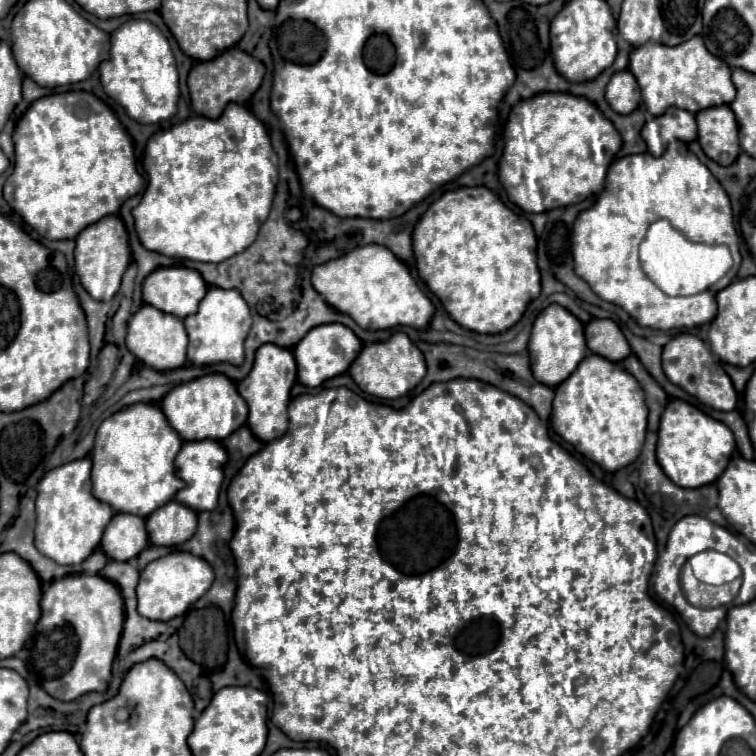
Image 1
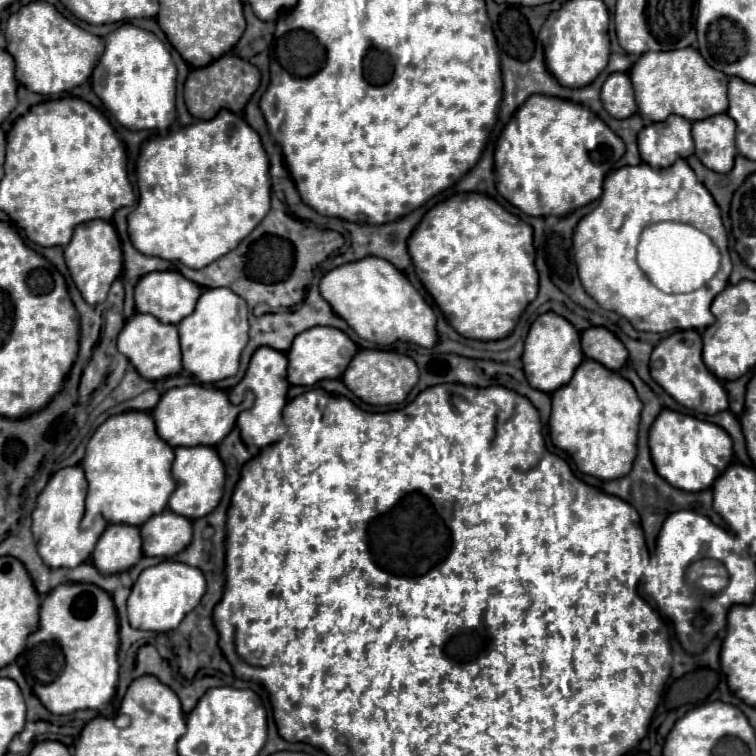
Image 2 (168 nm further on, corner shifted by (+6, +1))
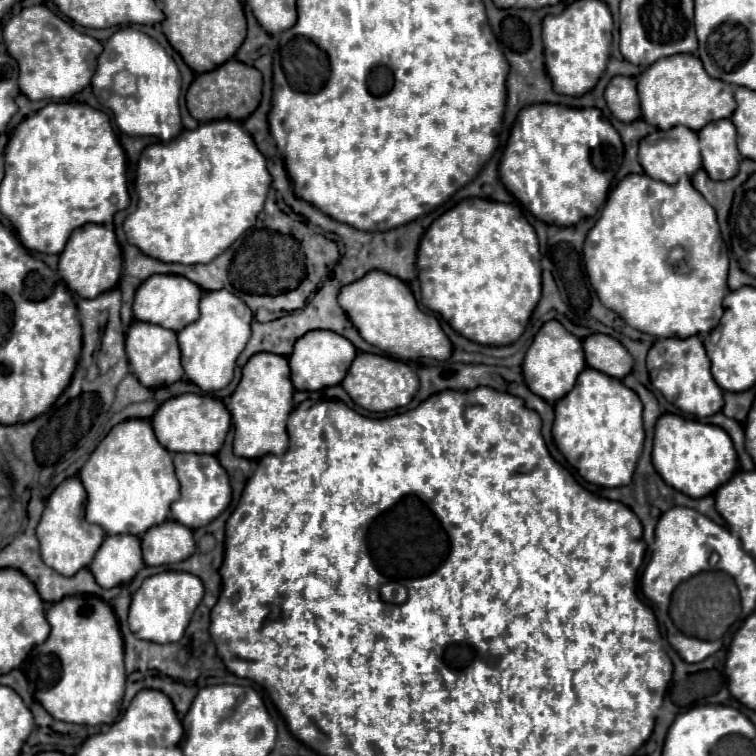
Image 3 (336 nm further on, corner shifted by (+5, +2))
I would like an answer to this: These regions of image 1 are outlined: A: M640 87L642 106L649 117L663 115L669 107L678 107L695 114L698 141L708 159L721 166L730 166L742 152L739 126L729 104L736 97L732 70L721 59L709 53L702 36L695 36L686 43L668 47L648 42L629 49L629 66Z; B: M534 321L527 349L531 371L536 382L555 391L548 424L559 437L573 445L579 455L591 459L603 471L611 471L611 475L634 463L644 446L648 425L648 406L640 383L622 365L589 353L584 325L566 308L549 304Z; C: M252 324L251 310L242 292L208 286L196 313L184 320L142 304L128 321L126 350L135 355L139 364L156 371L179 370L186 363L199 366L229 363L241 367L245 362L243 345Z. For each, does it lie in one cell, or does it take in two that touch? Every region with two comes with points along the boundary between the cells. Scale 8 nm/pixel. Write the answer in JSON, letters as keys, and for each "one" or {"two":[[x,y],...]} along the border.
{"A":{"two":[[728,105],[708,106],[695,114]]},"B":{"two":[[588,353],[569,376],[554,388]]},"C":{"two":[[184,320],[183,325],[187,336],[186,358],[188,362]]}}

